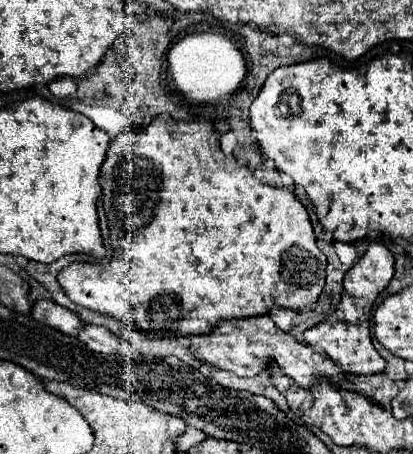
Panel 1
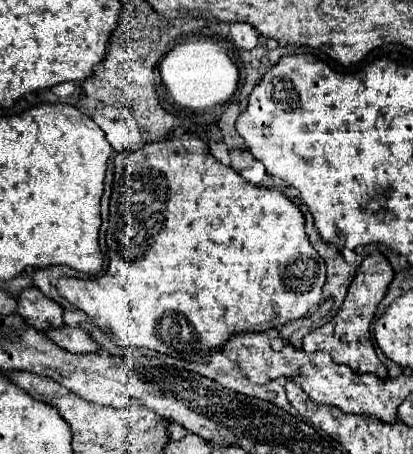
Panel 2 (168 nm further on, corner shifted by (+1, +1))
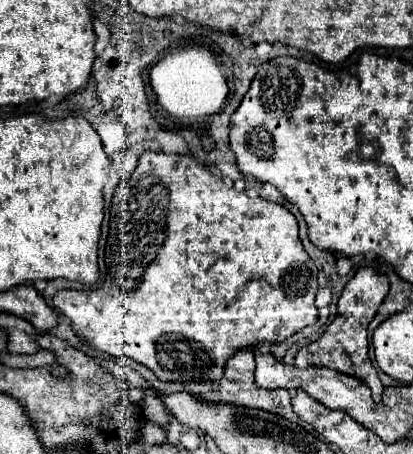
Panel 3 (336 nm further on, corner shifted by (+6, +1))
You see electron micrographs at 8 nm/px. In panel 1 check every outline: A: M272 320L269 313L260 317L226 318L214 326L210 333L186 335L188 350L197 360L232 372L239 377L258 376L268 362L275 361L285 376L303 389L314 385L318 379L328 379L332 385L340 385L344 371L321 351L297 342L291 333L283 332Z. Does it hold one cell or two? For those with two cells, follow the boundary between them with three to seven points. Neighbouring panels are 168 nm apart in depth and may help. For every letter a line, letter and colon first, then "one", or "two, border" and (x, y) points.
A: one

